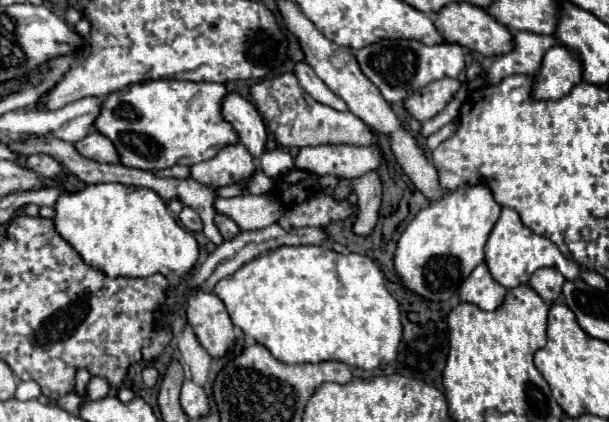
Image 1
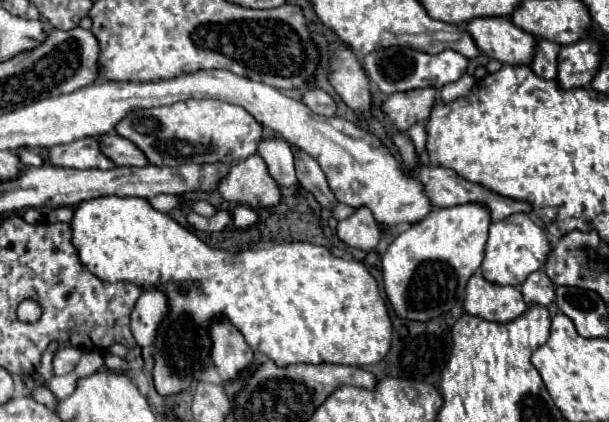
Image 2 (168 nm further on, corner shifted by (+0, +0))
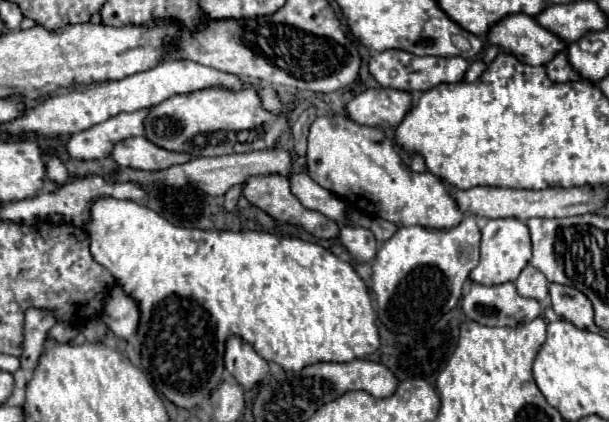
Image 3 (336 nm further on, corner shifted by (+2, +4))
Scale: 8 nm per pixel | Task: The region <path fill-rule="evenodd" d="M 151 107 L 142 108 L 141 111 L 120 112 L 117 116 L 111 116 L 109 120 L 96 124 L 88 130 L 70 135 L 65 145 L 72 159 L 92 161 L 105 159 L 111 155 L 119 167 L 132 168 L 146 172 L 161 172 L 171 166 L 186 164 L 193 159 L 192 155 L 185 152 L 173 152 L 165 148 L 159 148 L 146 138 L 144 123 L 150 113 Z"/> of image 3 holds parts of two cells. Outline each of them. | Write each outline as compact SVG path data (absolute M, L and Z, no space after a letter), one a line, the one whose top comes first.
M151 107L141 111L120 112L88 130L70 135L65 145L72 159L92 161L111 155L114 146L126 138L145 135L144 123Z
M146 135L126 138L114 146L111 156L119 167L146 172L161 172L171 166L186 164L193 159L185 152L173 152L159 148Z

